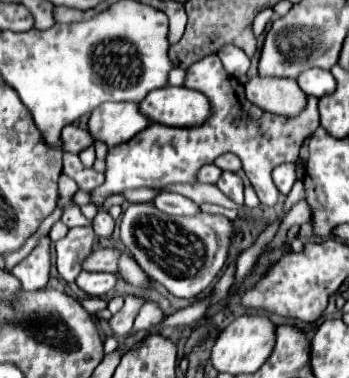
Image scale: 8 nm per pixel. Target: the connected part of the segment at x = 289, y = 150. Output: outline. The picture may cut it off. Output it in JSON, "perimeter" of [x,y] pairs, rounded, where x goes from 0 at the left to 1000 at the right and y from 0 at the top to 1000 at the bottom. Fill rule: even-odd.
{"perimeter":[[[602,143],[602,148],[579,153],[573,164],[556,164],[533,185],[527,228],[550,233],[550,238],[567,238],[567,243],[596,254],[602,280],[607,280],[607,307],[585,328],[544,333],[544,339],[487,339],[487,333],[470,333],[470,328],[436,328],[436,333],[413,339],[401,354],[390,354],[378,370],[309,392],[304,481],[264,508],[264,534],[275,545],[287,545],[315,513],[332,513],[332,508],[350,508],[350,503],[367,503],[367,497],[447,497],[447,503],[458,503],[458,497],[476,497],[487,487],[562,487],[562,460],[579,439],[607,434],[625,413],[636,413],[648,402],[670,402],[682,418],[693,418],[699,455],[705,455],[711,476],[722,481],[745,534],[762,540],[762,545],[785,545],[797,534],[802,508],[779,487],[774,455],[808,429],[848,429],[865,376],[917,333],[911,286],[905,286],[911,259],[883,254],[883,280],[871,280],[871,291],[854,302],[854,312],[802,312],[797,302],[768,302],[762,291],[745,291],[739,280],[728,280],[722,270],[711,270],[699,259],[699,228],[688,222],[688,212],[648,196],[648,185],[636,180],[630,153],[619,143]]]}

